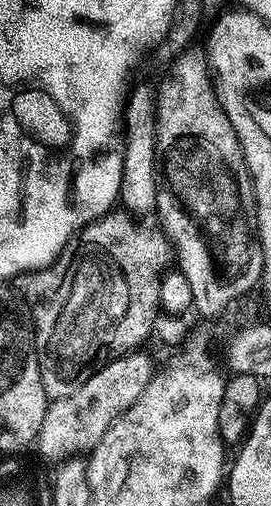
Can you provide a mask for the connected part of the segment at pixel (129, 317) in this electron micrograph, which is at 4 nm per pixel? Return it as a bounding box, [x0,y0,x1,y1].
[17,210,173,401]

